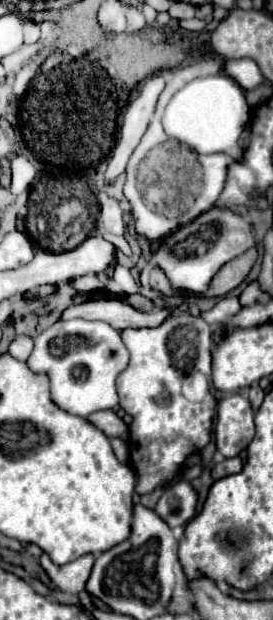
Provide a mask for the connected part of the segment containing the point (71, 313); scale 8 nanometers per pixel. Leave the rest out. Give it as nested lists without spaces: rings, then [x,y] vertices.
[[[119,298],[109,300],[87,300],[83,304],[73,304],[63,312],[63,318],[85,318],[85,320],[103,320],[115,330],[125,328],[157,328],[165,320],[169,320],[173,314],[171,310],[153,310],[153,312],[139,312],[125,304]]]

